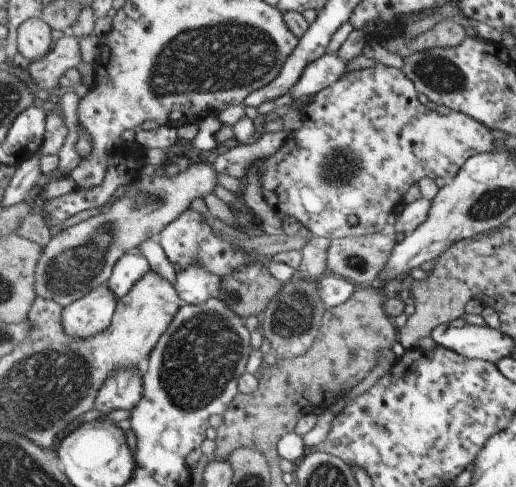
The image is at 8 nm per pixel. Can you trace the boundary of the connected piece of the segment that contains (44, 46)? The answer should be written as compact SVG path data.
M32 18L19 26L17 48L27 62L36 61L52 49L52 41L57 37L46 21L42 18Z

